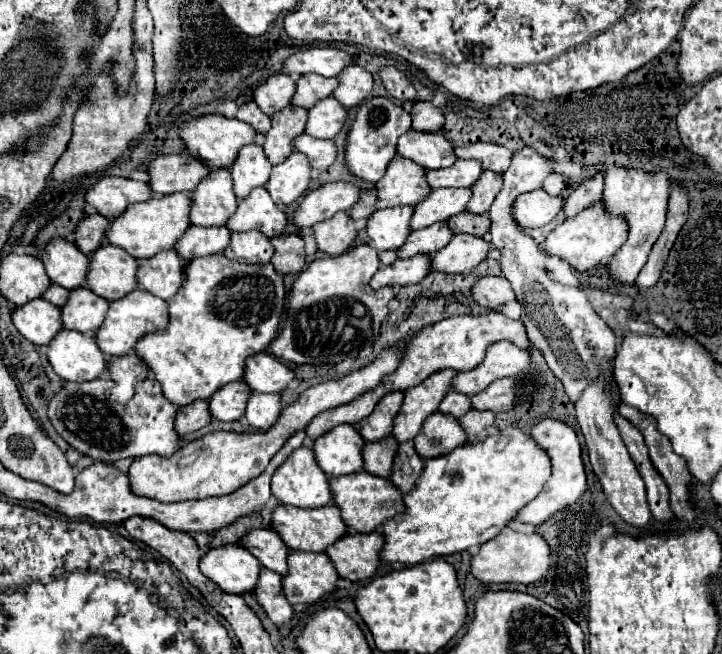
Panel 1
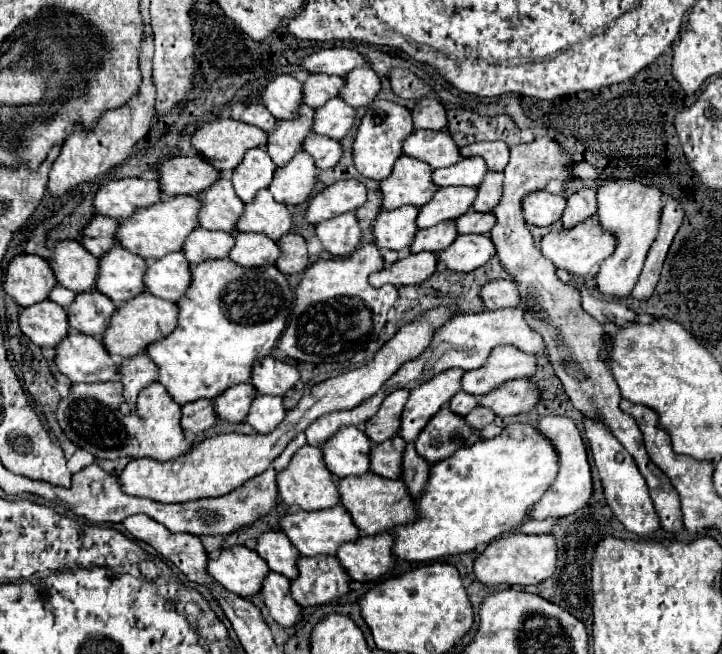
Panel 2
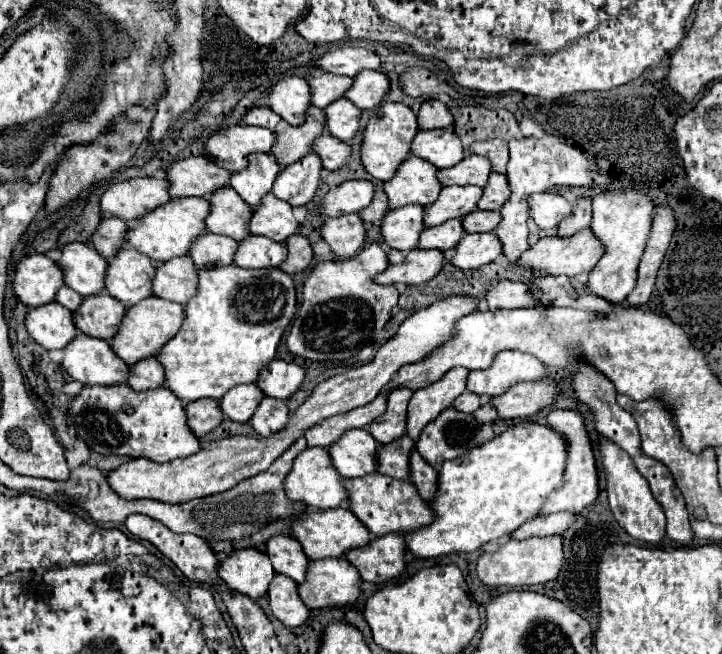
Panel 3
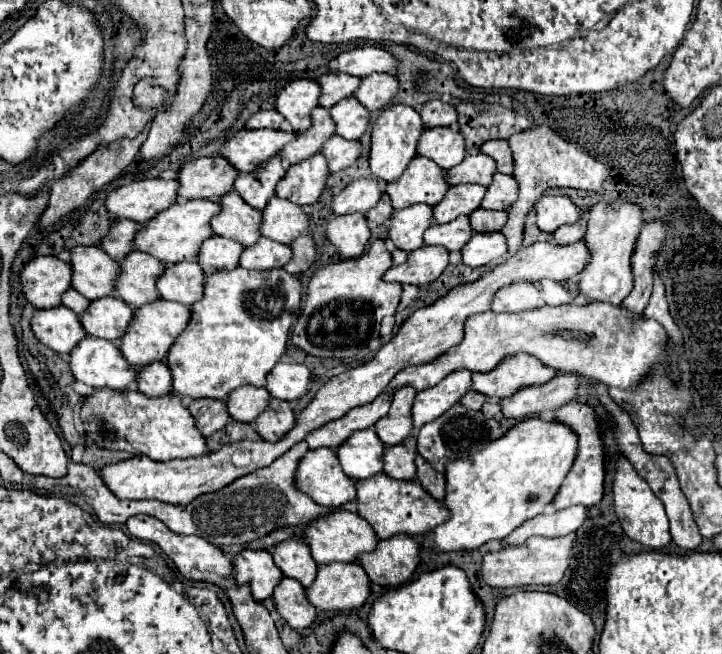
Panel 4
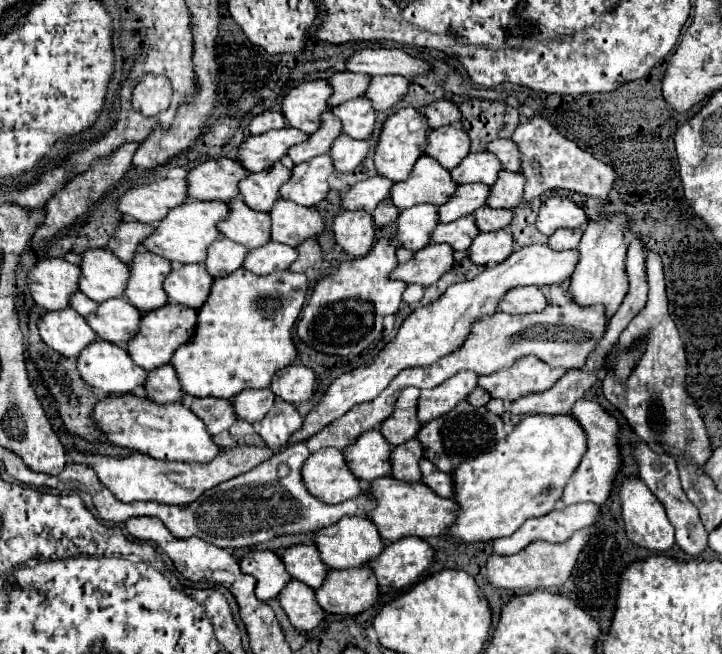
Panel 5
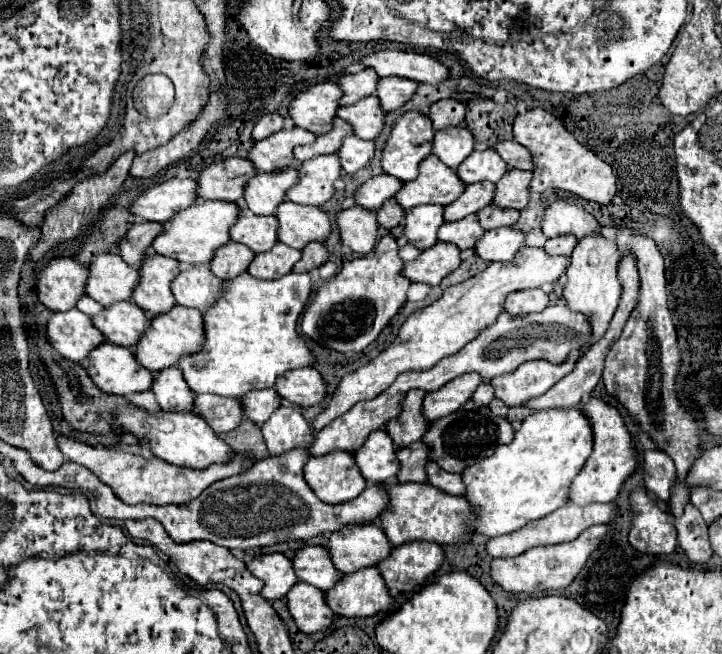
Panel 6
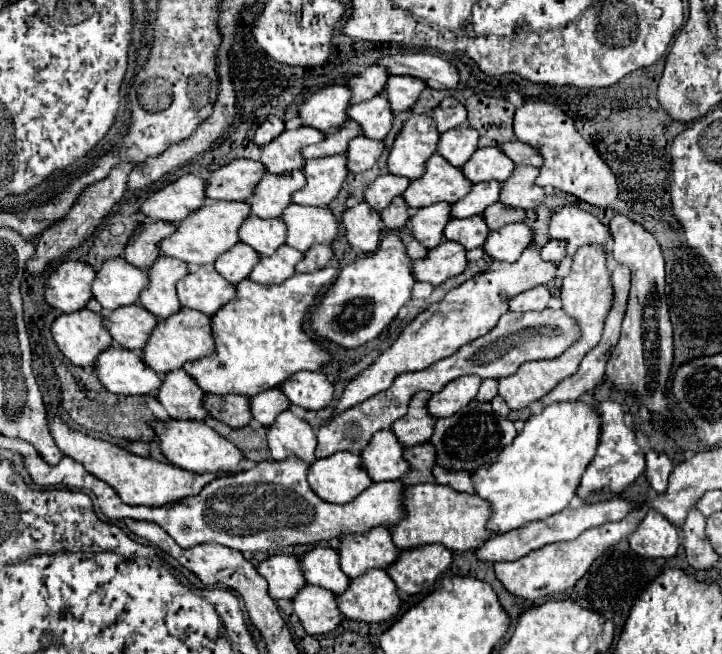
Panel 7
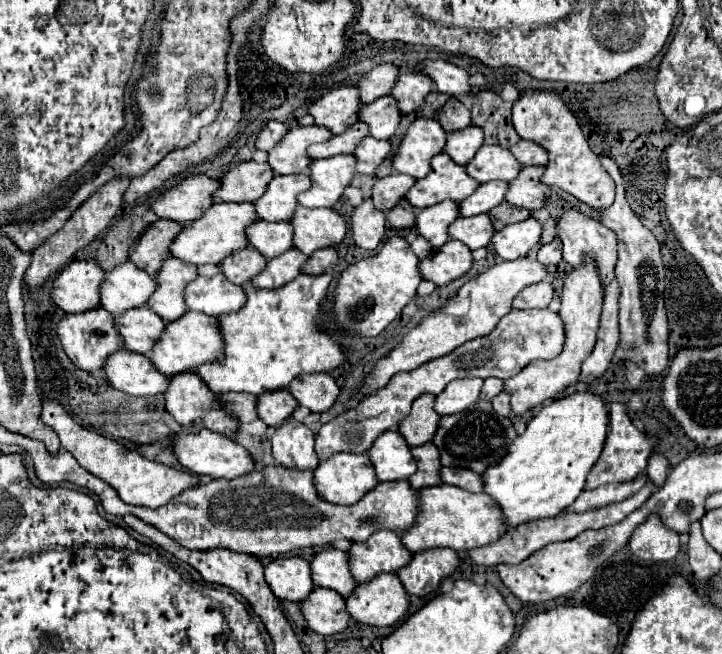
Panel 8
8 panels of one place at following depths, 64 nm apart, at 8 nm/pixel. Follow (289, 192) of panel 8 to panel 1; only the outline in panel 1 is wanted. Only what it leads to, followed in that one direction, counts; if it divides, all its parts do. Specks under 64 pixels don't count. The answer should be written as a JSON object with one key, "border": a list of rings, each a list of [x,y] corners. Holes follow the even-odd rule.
{"border":[[[246,144],[240,148],[234,164],[232,164],[232,180],[234,180],[234,194],[244,198],[250,194],[252,188],[264,186],[268,182],[272,164],[268,162],[262,146]]]}

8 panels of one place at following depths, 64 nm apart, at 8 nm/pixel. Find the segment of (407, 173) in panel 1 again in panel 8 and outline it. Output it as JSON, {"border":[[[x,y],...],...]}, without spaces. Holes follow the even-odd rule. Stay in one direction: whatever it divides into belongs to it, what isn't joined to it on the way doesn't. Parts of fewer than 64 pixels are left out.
{"border":[[[444,152],[432,158],[432,168],[428,176],[416,180],[416,184],[408,190],[406,200],[414,208],[428,208],[442,200],[462,202],[478,188],[478,182],[470,178],[464,166],[454,164]]]}

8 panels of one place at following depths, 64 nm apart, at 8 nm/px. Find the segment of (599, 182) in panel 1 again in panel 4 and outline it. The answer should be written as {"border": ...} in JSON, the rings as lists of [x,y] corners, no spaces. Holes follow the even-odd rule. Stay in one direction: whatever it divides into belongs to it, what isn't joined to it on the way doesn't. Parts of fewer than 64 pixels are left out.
{"border":[[[582,212],[580,220],[576,220],[576,224],[564,224],[564,226],[560,226],[560,228],[554,232],[554,240],[556,240],[558,244],[576,242],[576,240],[580,240],[580,238],[584,236],[586,224],[588,224],[588,218],[586,218],[586,214]]]}

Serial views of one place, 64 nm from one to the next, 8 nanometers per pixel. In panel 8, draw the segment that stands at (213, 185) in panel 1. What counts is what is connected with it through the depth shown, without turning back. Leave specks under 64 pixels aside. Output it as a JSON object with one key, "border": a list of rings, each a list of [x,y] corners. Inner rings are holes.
{"border":[[[256,220],[248,226],[248,242],[254,246],[262,256],[272,258],[288,248],[292,248],[292,224],[290,222],[264,222]]]}

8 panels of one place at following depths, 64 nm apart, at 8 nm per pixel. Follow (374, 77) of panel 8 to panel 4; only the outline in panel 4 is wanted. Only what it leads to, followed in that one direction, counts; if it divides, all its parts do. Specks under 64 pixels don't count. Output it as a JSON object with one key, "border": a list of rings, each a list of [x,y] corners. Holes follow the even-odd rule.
{"border":[[[328,72],[328,74],[318,76],[316,82],[320,84],[320,90],[322,90],[320,106],[322,108],[332,108],[342,98],[352,96],[352,92],[360,84],[360,78],[348,76],[348,74],[342,74],[342,72]]]}

